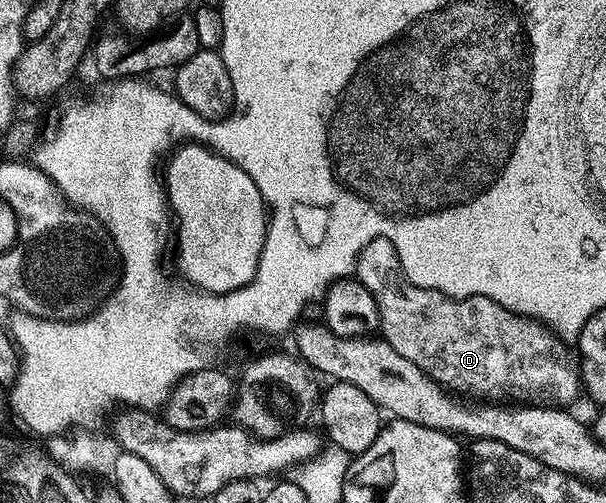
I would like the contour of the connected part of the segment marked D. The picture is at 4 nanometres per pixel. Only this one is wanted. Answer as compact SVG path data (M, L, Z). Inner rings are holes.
M375 238L363 246L357 256L355 278L375 298L380 335L444 389L457 394L501 392L504 388L545 391L557 402L573 400L577 392L579 396L579 372L574 361L569 361L566 341L538 320L515 314L491 298L454 298L415 286L401 271L397 247L387 238Z

